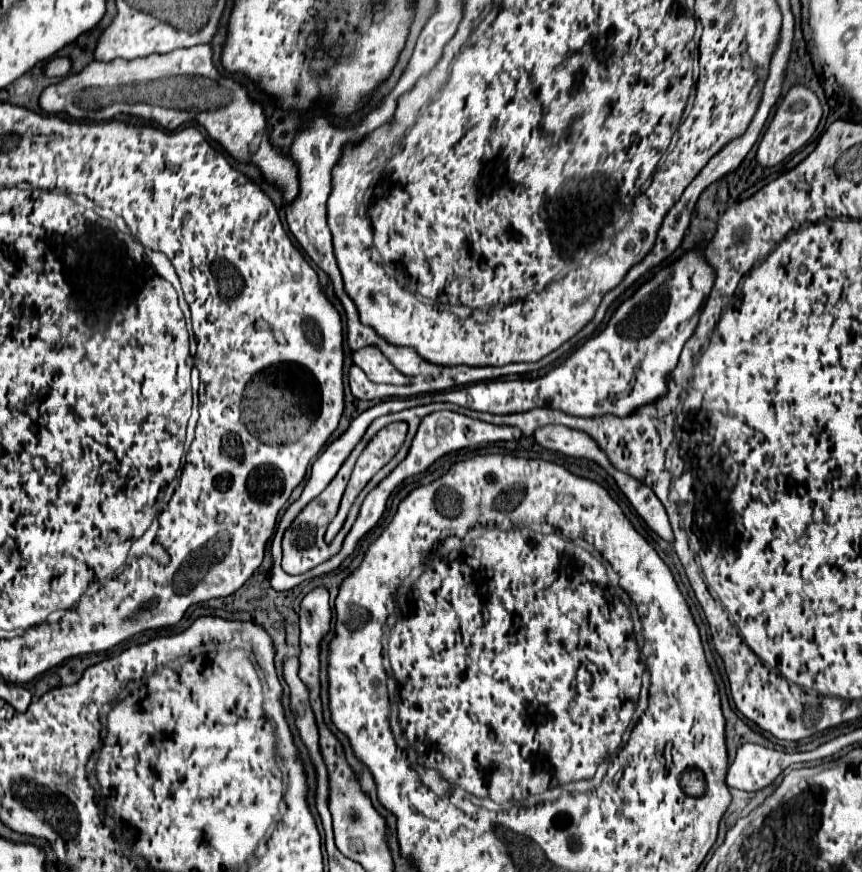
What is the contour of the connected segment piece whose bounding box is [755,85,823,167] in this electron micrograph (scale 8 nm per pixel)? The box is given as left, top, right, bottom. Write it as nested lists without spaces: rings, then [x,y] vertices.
[[[793,85],[785,95],[783,101],[777,105],[777,111],[769,123],[769,127],[765,129],[759,147],[757,147],[757,163],[763,167],[773,167],[777,163],[781,163],[787,155],[791,155],[793,151],[801,149],[817,131],[819,121],[823,117],[823,109],[817,95],[807,89],[805,85]]]

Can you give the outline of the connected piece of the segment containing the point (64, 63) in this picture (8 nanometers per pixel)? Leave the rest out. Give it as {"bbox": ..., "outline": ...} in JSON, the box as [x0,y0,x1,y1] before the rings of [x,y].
{"bbox":[45,57,71,77],"outline":[[[55,57],[45,65],[45,75],[49,77],[65,77],[71,69],[71,59],[67,57]]]}

